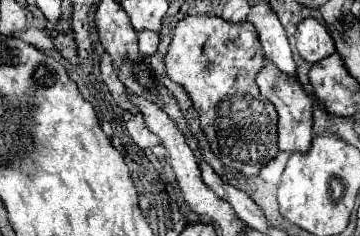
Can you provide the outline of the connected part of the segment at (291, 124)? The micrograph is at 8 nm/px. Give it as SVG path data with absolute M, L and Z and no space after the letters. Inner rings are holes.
M270 63L262 67L258 73L258 87L260 93L276 107L278 111L278 149L288 151L288 153L306 153L312 143L312 97L310 93L302 87L302 83L290 83L280 71L274 71Z

